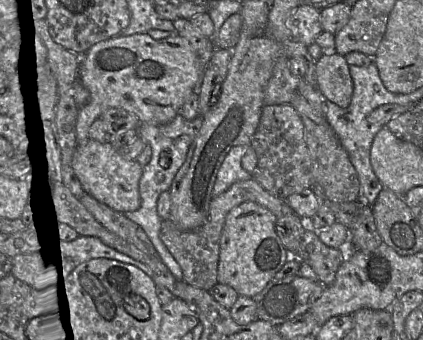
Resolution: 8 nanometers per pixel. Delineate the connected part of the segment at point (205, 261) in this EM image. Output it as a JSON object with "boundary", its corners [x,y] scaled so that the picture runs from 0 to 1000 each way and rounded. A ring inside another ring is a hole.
{"boundary":[[[596,521],[553,538],[537,562],[504,579],[485,659],[463,676],[433,679],[400,644],[383,650],[378,703],[426,779],[435,809],[433,826],[489,856],[515,832],[520,703],[534,635],[553,609],[586,591],[626,606],[655,638],[693,624],[678,591],[638,571]]]}

